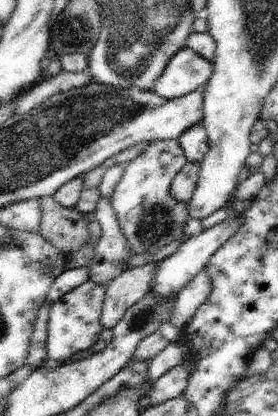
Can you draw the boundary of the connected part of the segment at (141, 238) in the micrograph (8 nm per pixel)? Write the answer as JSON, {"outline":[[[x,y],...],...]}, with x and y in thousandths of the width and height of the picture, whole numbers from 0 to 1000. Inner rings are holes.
{"outline":[[[644,334],[543,344],[504,375],[453,397],[403,483],[439,534],[442,558],[478,611],[572,611],[615,582],[658,572],[687,529],[683,490],[622,471],[619,447],[644,416],[680,394],[676,370]]]}

